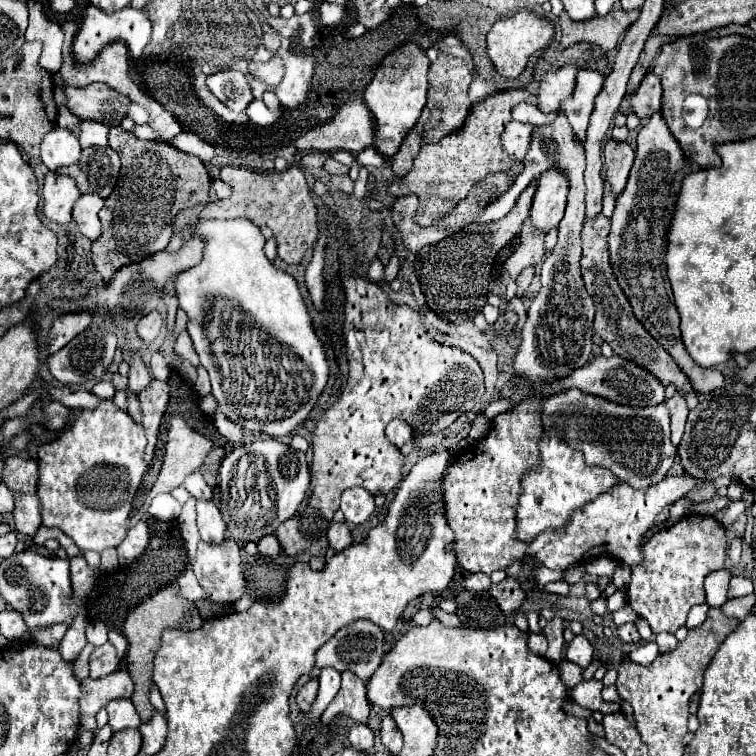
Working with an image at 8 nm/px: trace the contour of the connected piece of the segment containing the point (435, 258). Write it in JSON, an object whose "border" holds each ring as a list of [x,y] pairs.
{"border":[[[533,182],[531,186],[523,190],[523,194],[517,198],[517,204],[505,218],[497,222],[489,222],[489,224],[473,222],[465,226],[461,232],[441,240],[439,244],[421,248],[417,252],[413,266],[419,278],[421,290],[425,294],[425,302],[439,318],[457,324],[457,322],[473,318],[487,304],[487,294],[491,284],[491,266],[497,254],[521,232],[521,226],[527,220],[531,210],[531,200],[537,188],[535,184],[537,182]]]}

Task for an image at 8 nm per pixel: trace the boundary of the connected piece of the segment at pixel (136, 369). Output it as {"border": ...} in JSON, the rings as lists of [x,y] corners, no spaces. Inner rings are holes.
{"border":[[[133,356],[131,370],[129,370],[129,390],[137,396],[149,382],[151,382],[151,374],[149,374],[145,362],[139,356]]]}

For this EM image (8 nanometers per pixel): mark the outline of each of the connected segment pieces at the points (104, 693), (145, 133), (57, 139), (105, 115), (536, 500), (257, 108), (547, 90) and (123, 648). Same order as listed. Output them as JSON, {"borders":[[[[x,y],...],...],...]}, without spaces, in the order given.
{"borders":[[[[119,668],[105,678],[87,678],[81,682],[83,694],[79,698],[81,704],[81,728],[89,734],[95,734],[95,714],[115,698],[131,698],[133,694],[133,680],[127,668]]],[[[135,125],[132,133],[135,134],[138,138],[146,140],[162,140],[159,137],[159,134],[149,125]]],[[[57,126],[49,134],[45,134],[41,144],[41,160],[49,170],[71,166],[79,160],[79,156],[81,156],[81,146],[73,132]]],[[[91,84],[85,88],[67,86],[67,106],[81,120],[95,120],[107,126],[119,126],[129,112],[129,96],[123,96],[107,84]]],[[[545,432],[539,440],[541,462],[537,468],[525,474],[523,478],[523,492],[519,496],[517,506],[517,538],[519,540],[533,540],[543,530],[557,530],[567,524],[569,516],[585,506],[587,502],[595,500],[599,494],[607,492],[619,480],[601,466],[589,466],[583,460],[583,454],[571,450],[555,432]]],[[[253,100],[253,102],[247,106],[245,114],[249,116],[249,122],[259,124],[259,126],[271,126],[271,124],[275,124],[275,122],[281,118],[281,114],[279,114],[279,112],[271,112],[271,110],[263,104],[263,100]]],[[[563,66],[557,72],[547,72],[545,76],[541,76],[541,86],[537,94],[539,110],[545,114],[557,112],[561,102],[567,100],[575,90],[575,76],[575,66]]],[[[111,630],[111,632],[109,632],[109,642],[111,642],[111,644],[117,648],[119,656],[123,656],[123,654],[127,652],[127,640],[125,640],[125,636],[123,636],[121,632]]]]}

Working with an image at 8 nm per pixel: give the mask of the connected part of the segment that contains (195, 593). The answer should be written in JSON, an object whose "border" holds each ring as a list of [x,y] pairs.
{"border":[[[191,568],[185,570],[185,572],[179,576],[177,584],[181,586],[181,596],[187,598],[187,600],[191,600],[191,602],[197,602],[197,600],[201,600],[201,598],[207,596],[207,594],[203,592],[201,584],[197,582],[197,578],[195,578],[195,574],[193,574]]]}

